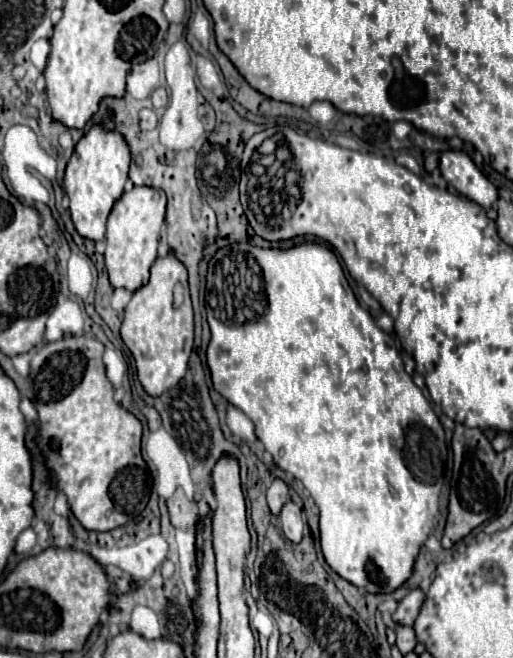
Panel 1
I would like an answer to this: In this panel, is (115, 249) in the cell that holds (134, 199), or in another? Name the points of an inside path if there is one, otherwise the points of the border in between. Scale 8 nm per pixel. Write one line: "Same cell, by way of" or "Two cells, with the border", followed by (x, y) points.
Same cell, by way of (127, 219), (120, 237)

